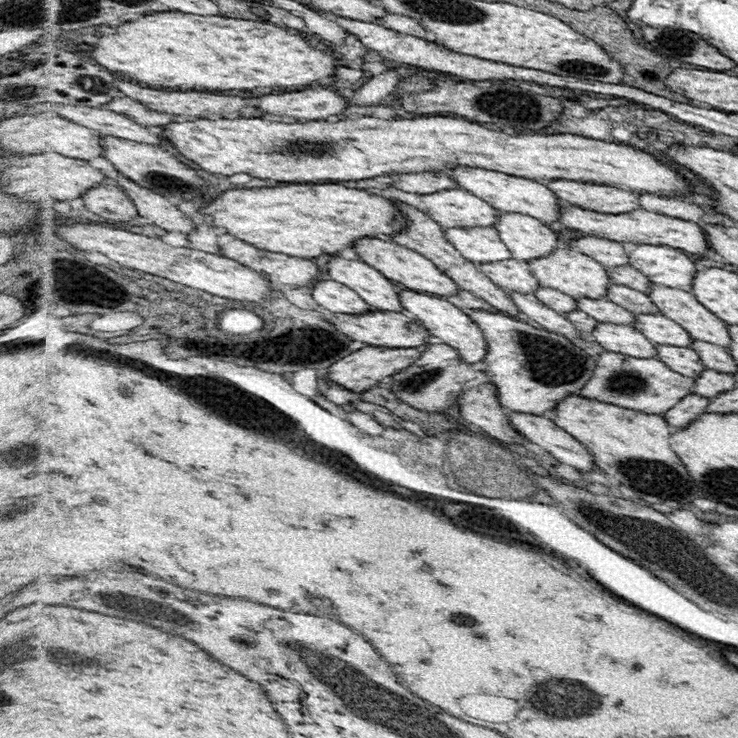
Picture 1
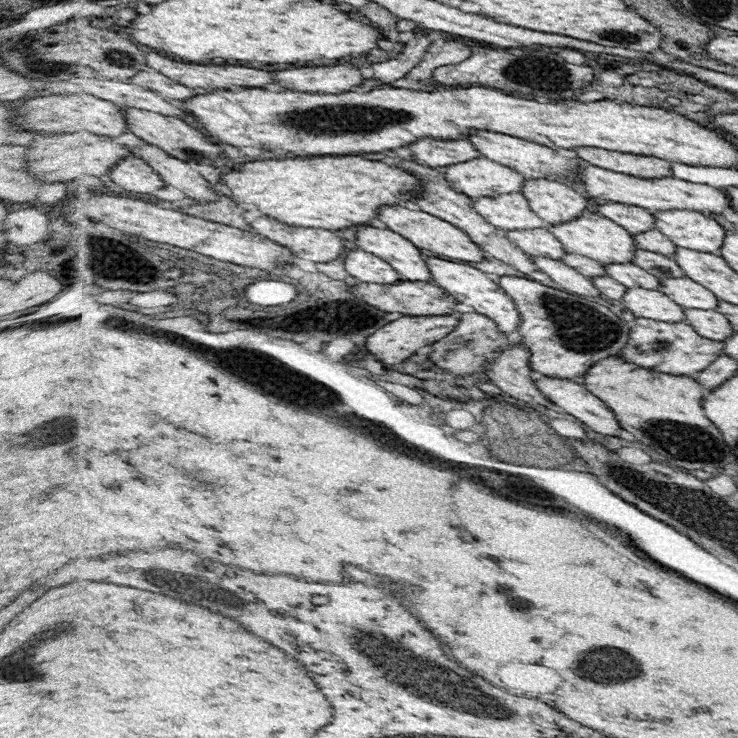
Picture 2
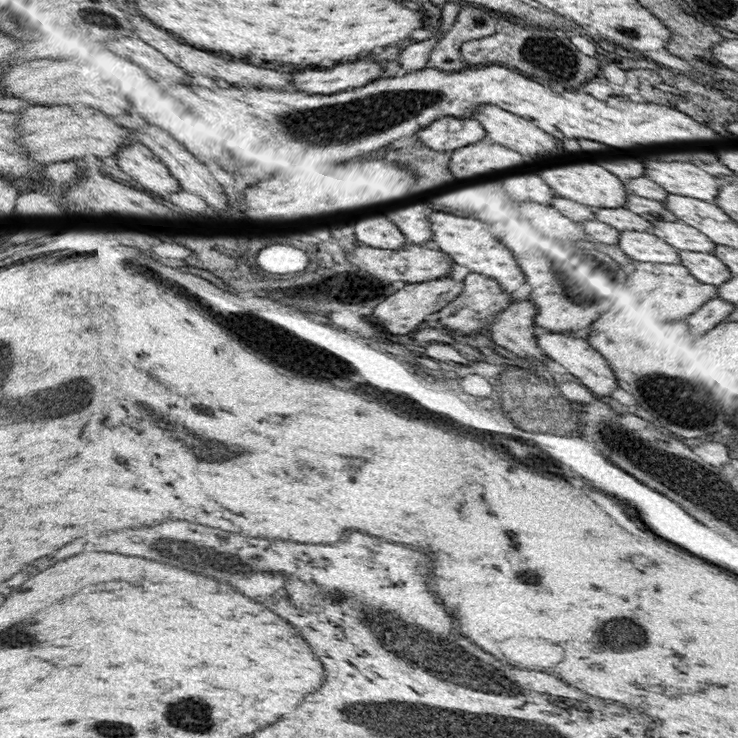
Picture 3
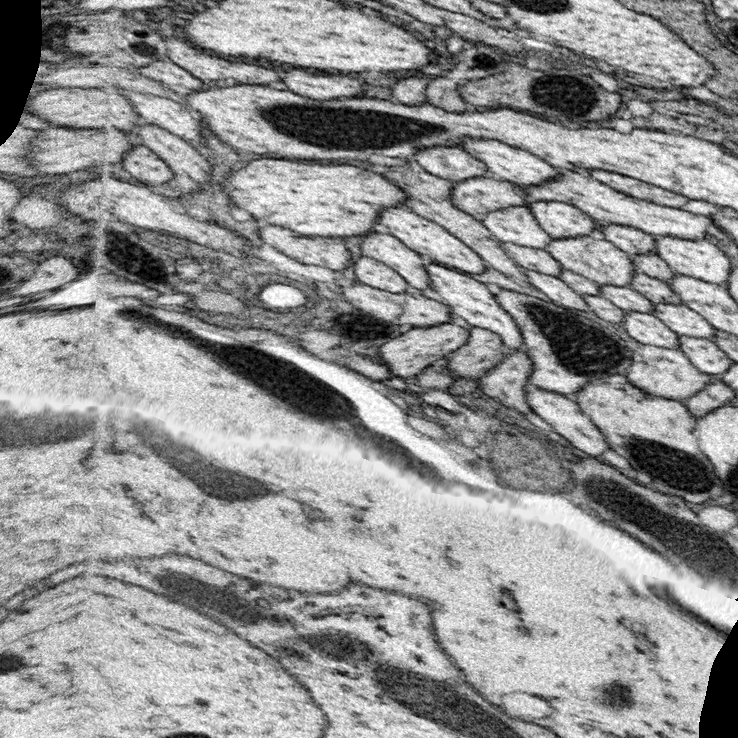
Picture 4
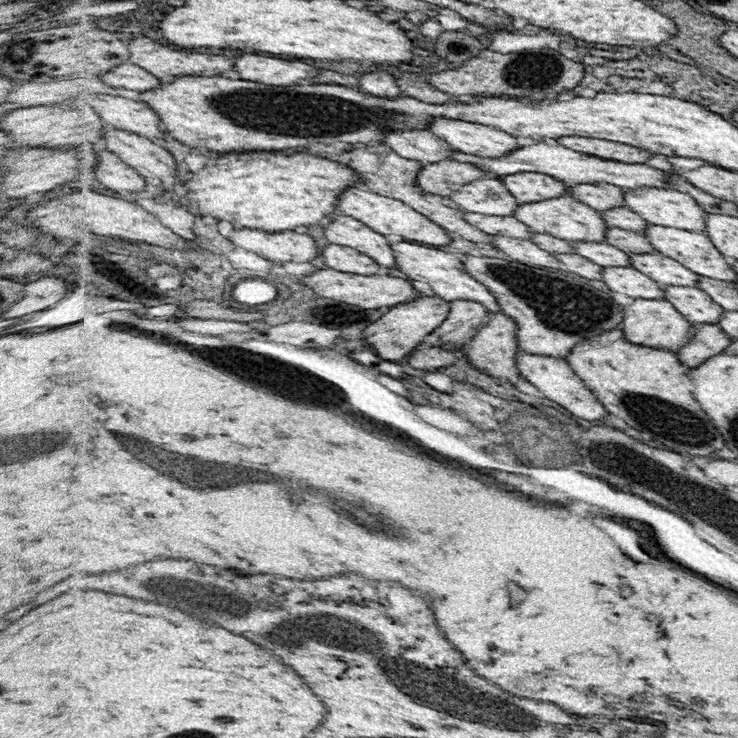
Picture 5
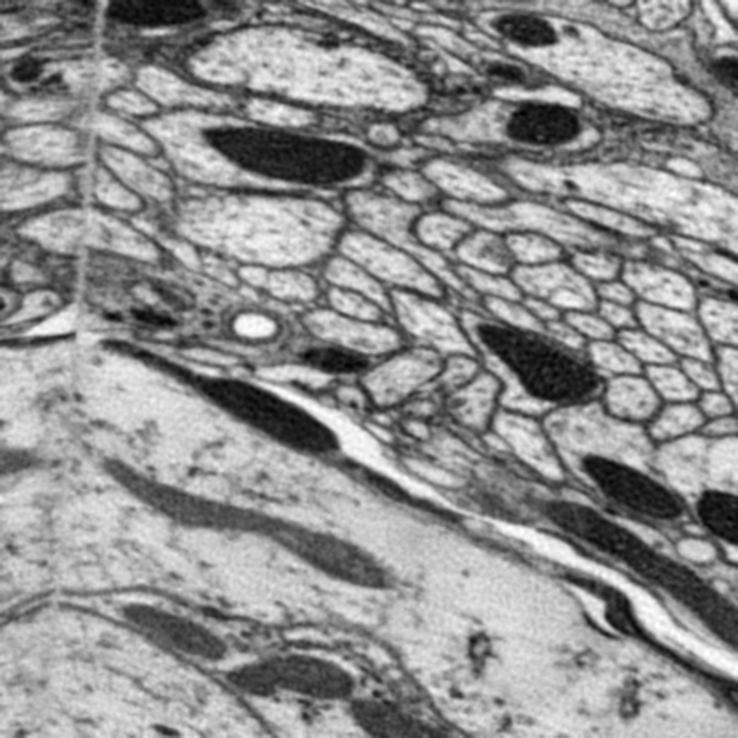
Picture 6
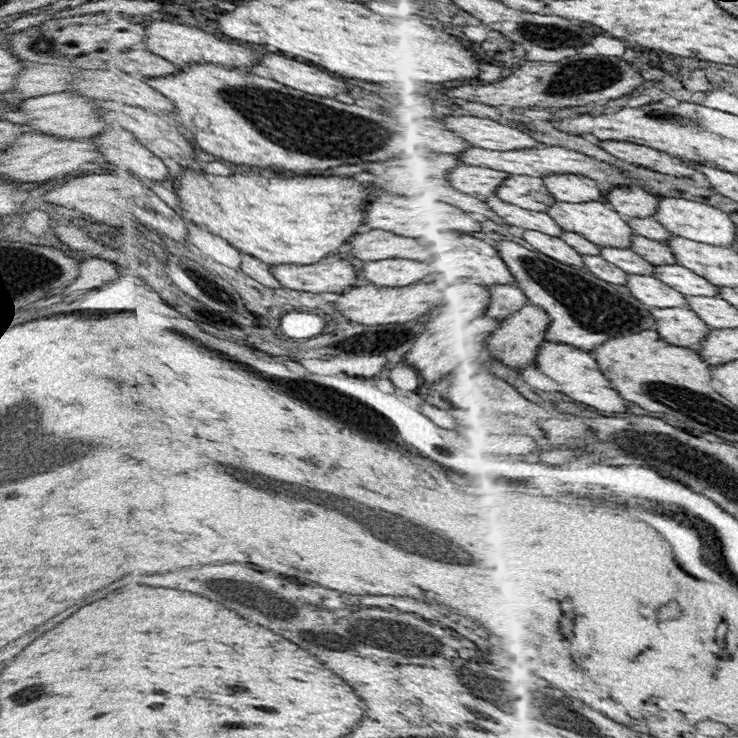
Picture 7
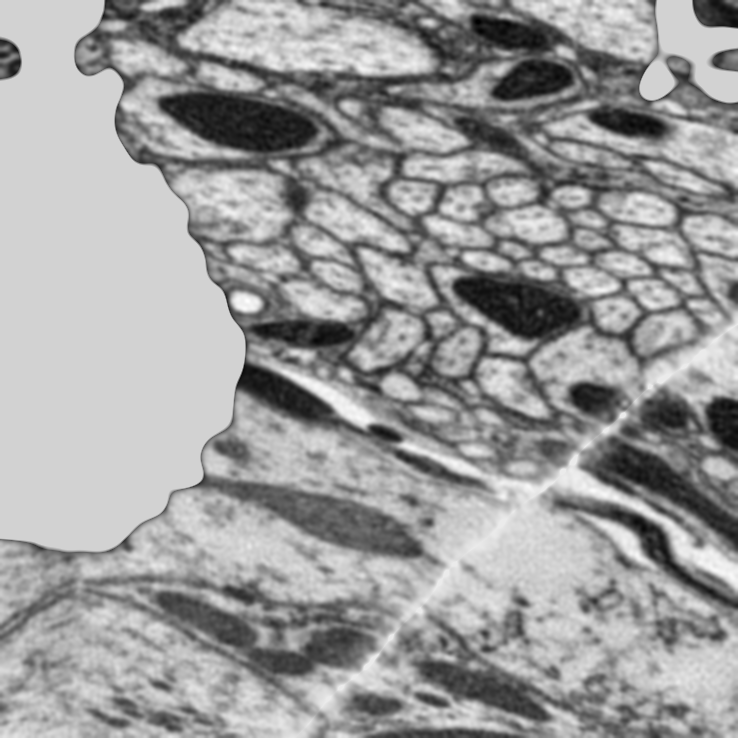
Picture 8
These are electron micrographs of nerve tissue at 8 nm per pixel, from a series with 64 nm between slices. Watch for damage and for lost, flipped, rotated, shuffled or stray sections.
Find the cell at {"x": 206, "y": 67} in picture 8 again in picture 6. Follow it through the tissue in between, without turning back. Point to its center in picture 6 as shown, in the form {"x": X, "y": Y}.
{"x": 274, "y": 113}

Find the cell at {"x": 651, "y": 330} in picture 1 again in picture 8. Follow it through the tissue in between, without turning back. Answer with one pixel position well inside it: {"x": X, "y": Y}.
{"x": 630, "y": 266}

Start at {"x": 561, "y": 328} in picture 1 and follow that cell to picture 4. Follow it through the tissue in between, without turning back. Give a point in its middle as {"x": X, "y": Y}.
{"x": 560, "y": 293}

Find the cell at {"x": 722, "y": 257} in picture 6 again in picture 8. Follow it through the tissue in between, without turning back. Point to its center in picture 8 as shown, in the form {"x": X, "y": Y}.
{"x": 672, "y": 176}

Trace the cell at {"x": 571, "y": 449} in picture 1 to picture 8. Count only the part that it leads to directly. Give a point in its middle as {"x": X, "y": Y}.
{"x": 510, "y": 381}

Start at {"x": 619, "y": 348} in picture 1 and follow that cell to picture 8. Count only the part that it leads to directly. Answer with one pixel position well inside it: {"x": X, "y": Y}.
{"x": 594, "y": 283}

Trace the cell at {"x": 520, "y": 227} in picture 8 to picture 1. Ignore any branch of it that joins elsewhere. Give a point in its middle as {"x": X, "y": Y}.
{"x": 574, "y": 273}

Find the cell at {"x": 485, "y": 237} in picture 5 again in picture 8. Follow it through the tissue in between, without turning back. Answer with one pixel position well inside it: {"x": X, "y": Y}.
{"x": 366, "y": 181}

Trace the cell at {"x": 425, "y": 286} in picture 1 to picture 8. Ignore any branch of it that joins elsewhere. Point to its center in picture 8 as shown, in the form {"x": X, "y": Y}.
{"x": 348, "y": 222}

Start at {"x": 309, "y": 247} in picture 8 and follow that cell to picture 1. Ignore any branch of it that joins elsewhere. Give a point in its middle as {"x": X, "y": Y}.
{"x": 380, "y": 294}

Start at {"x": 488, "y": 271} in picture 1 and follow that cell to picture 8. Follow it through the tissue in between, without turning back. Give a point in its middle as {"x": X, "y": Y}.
{"x": 469, "y": 236}

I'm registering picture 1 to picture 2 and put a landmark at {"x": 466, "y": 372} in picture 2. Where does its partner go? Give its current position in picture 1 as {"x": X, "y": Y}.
{"x": 429, "y": 402}

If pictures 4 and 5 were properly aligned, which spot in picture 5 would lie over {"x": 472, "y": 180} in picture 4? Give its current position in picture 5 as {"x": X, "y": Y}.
{"x": 448, "y": 162}

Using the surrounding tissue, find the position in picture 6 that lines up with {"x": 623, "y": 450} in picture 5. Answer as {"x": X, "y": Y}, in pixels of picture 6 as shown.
{"x": 595, "y": 518}

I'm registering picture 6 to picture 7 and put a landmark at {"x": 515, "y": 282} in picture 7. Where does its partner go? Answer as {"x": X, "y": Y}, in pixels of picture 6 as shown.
{"x": 465, "y": 349}

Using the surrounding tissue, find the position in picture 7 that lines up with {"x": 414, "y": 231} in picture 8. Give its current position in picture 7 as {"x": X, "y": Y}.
{"x": 472, "y": 208}

